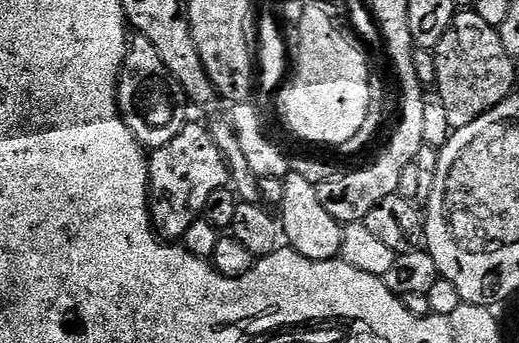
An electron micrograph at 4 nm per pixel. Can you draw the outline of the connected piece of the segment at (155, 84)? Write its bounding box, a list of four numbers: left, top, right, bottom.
[118,35,189,150]

